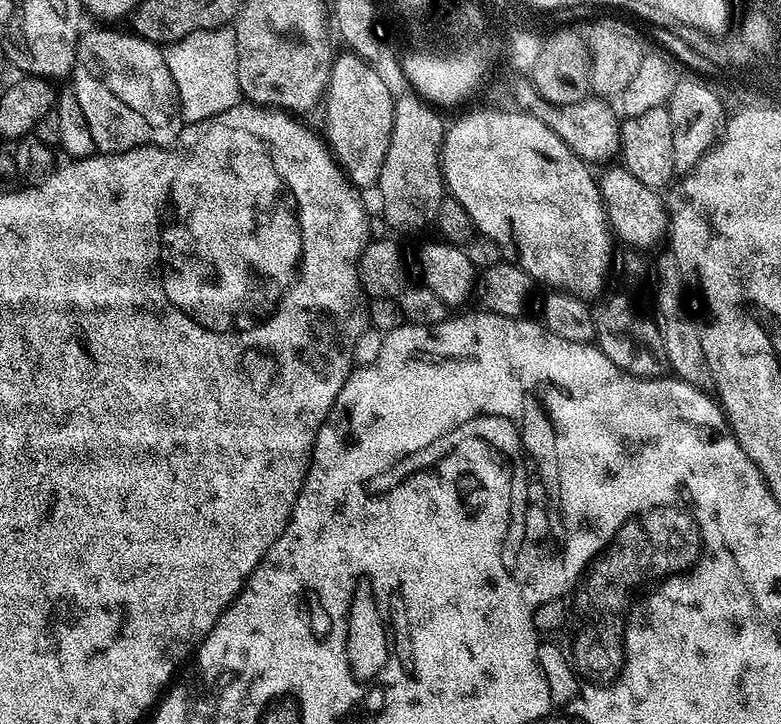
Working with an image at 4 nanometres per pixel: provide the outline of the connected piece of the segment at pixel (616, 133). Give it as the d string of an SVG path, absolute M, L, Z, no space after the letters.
M531 79L516 88L514 99L515 107L519 111L528 112L538 118L538 122L546 122L546 126L550 126L550 130L554 130L554 134L558 134L558 138L566 142L568 149L589 165L607 165L619 157L621 121L618 119L617 109L613 105L611 108L607 99L585 98L573 104L555 104L536 95L536 88Z

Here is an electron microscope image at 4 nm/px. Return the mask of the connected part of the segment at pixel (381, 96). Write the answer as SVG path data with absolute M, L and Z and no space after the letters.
M351 54L343 55L333 59L332 77L328 79L326 143L357 189L375 189L390 146L396 96L391 86L371 68L373 65L369 61Z

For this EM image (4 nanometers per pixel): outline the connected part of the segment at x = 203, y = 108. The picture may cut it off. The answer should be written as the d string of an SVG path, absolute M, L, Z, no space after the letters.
M233 27L195 31L163 49L166 66L179 92L181 117L187 123L224 113L241 101L237 74L237 38Z

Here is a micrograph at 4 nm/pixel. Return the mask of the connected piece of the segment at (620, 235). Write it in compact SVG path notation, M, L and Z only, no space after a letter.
M609 167L603 177L599 177L600 200L604 203L604 209L608 215L608 227L612 229L615 239L620 240L632 250L645 250L652 248L668 234L668 210L666 200L657 189L645 186L638 182L634 174L630 174L623 167Z

